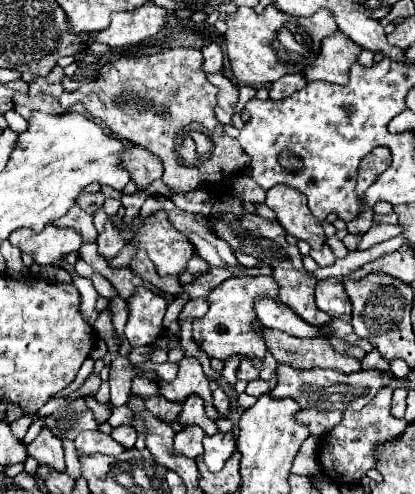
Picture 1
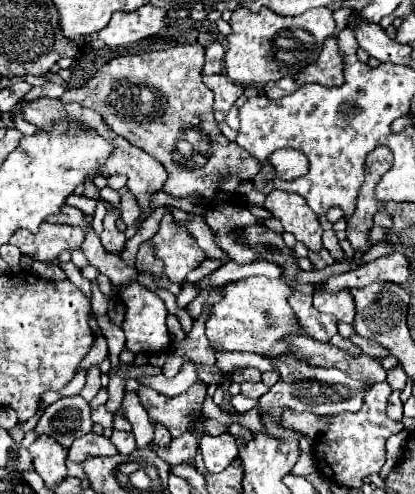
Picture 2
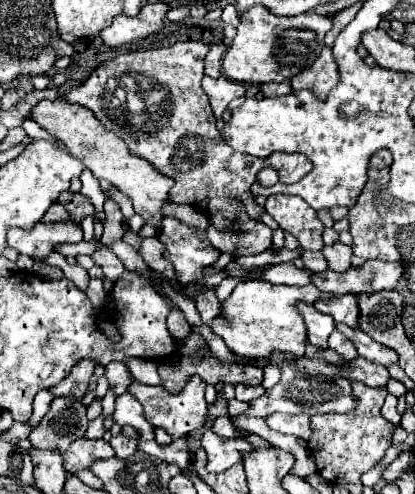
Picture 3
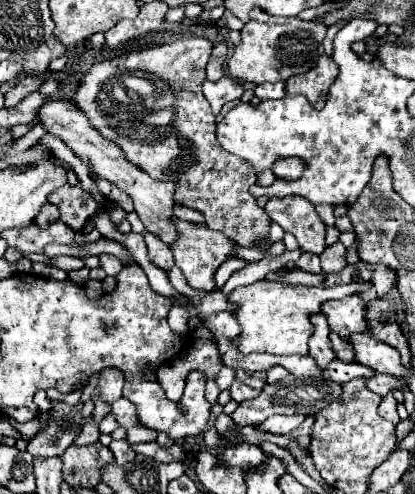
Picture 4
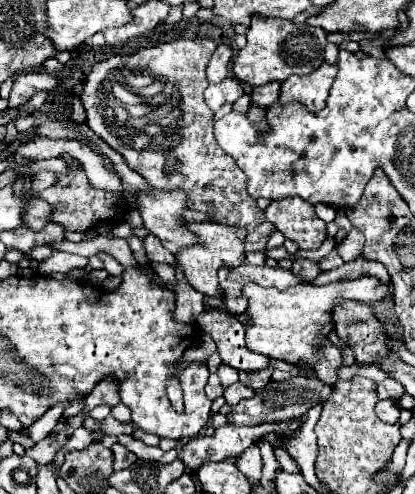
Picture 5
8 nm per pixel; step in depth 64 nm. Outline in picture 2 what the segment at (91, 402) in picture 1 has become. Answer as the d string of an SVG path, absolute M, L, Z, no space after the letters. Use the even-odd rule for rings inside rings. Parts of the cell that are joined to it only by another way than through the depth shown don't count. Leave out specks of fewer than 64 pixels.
M105 405L99 406L91 412L94 423L102 425L104 428L113 428L113 413L107 410Z

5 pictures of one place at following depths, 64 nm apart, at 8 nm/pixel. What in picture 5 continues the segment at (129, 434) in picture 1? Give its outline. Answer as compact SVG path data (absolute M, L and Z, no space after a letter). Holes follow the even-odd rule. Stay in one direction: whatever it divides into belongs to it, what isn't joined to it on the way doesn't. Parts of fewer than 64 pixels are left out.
M114 444L112 452L114 452L114 470L124 470L132 462L136 462L136 456L132 456L132 452L128 452L128 448L124 448L122 444Z

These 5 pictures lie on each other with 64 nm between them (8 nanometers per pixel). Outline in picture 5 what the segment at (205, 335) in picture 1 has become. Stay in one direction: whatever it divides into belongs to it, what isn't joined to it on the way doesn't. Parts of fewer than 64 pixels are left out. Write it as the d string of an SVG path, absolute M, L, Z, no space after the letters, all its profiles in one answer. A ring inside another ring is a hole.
M362 276L358 280L340 280L326 286L298 284L288 290L264 288L260 284L246 284L242 294L248 298L246 314L250 322L246 324L246 348L270 358L280 358L290 364L314 366L320 356L316 356L318 336L328 336L332 330L330 312L332 306L342 298L362 300L374 304L388 294L388 286L382 286L374 276Z

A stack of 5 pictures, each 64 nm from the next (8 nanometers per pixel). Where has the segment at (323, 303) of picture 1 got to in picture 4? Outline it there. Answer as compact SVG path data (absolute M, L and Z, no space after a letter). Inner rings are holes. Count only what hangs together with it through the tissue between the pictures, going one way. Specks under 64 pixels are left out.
M346 296L342 300L330 300L322 304L322 314L328 316L330 328L346 340L350 334L366 330L364 310L366 302L358 296Z

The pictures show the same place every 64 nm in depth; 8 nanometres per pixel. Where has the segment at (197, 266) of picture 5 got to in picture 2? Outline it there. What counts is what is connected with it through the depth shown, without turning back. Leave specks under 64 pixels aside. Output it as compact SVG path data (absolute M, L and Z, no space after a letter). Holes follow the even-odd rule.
M168 212L160 220L160 230L150 238L150 244L154 246L156 258L164 262L164 274L178 284L204 260L204 252L196 240L192 240L184 228L178 228Z

